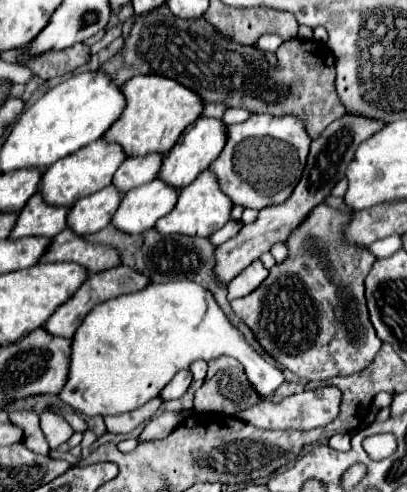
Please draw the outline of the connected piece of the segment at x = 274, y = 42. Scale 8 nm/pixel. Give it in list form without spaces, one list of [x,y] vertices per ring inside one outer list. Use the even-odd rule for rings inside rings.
[[[265,34],[265,36],[261,36],[257,40],[257,46],[263,48],[263,50],[269,50],[269,52],[275,52],[281,42],[283,42],[281,36],[277,36],[277,34]]]

